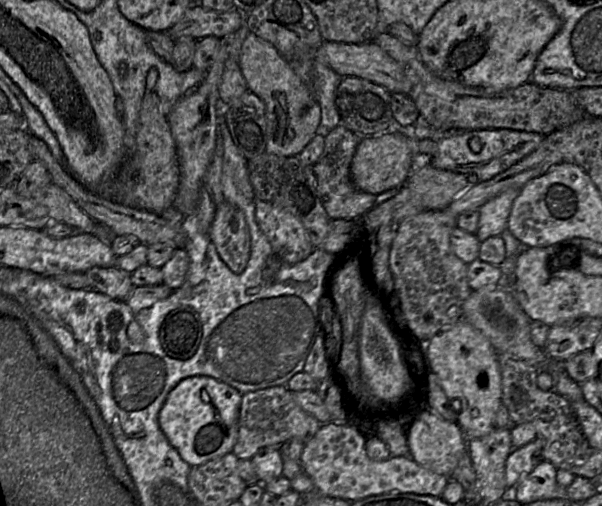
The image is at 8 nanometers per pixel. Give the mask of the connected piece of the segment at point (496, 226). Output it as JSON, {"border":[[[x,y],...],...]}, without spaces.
{"border":[[[507,189],[478,209],[480,216],[475,235],[481,243],[489,237],[501,235],[507,228],[513,202],[520,191]]]}

